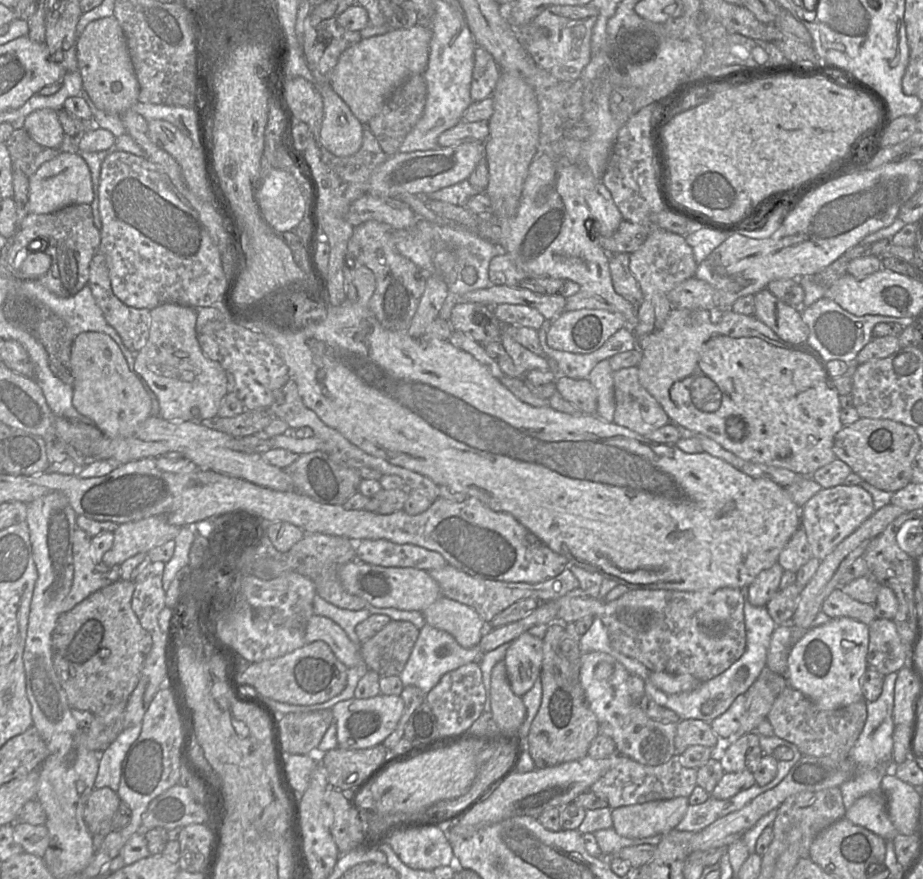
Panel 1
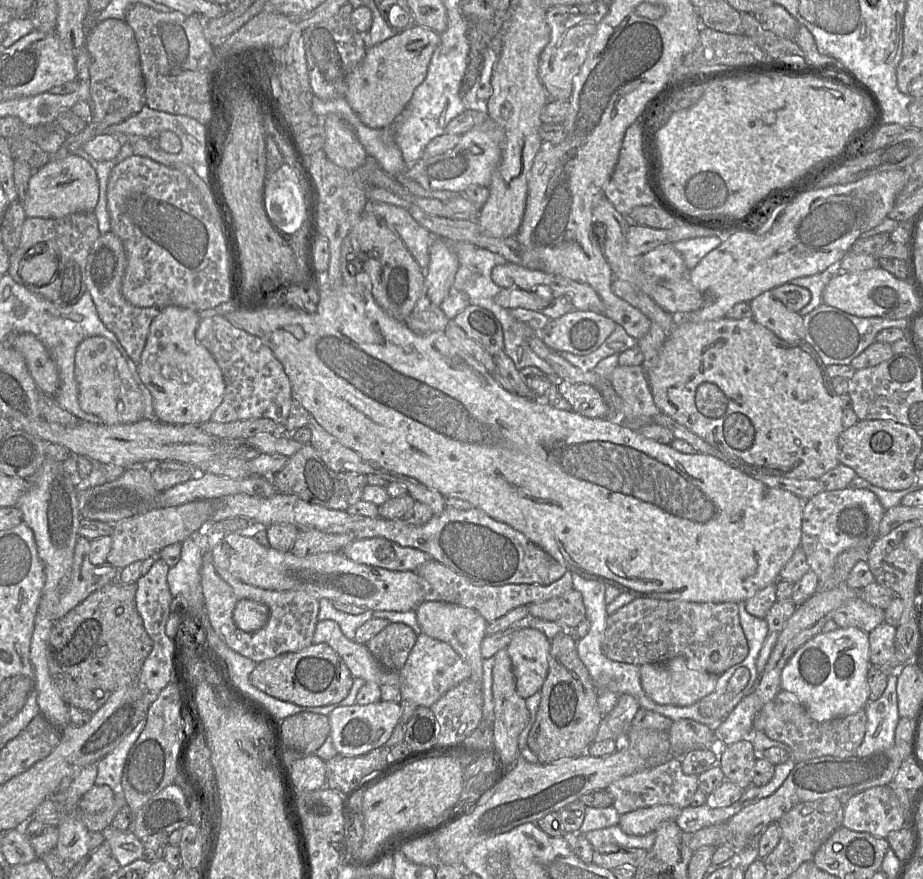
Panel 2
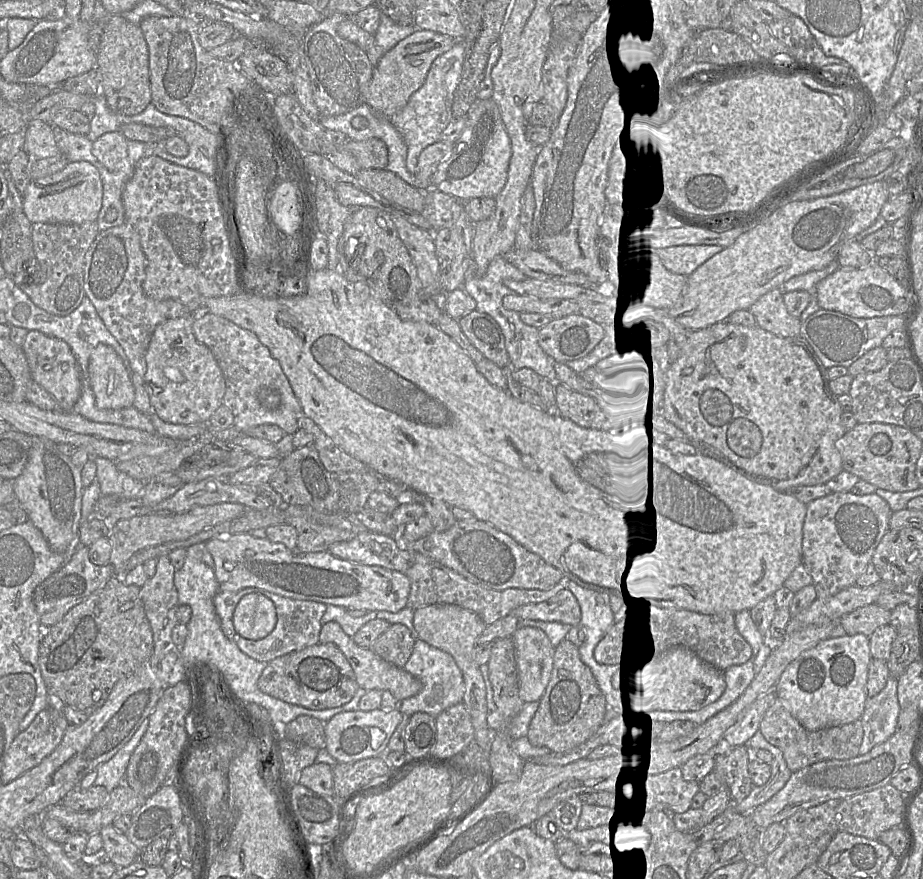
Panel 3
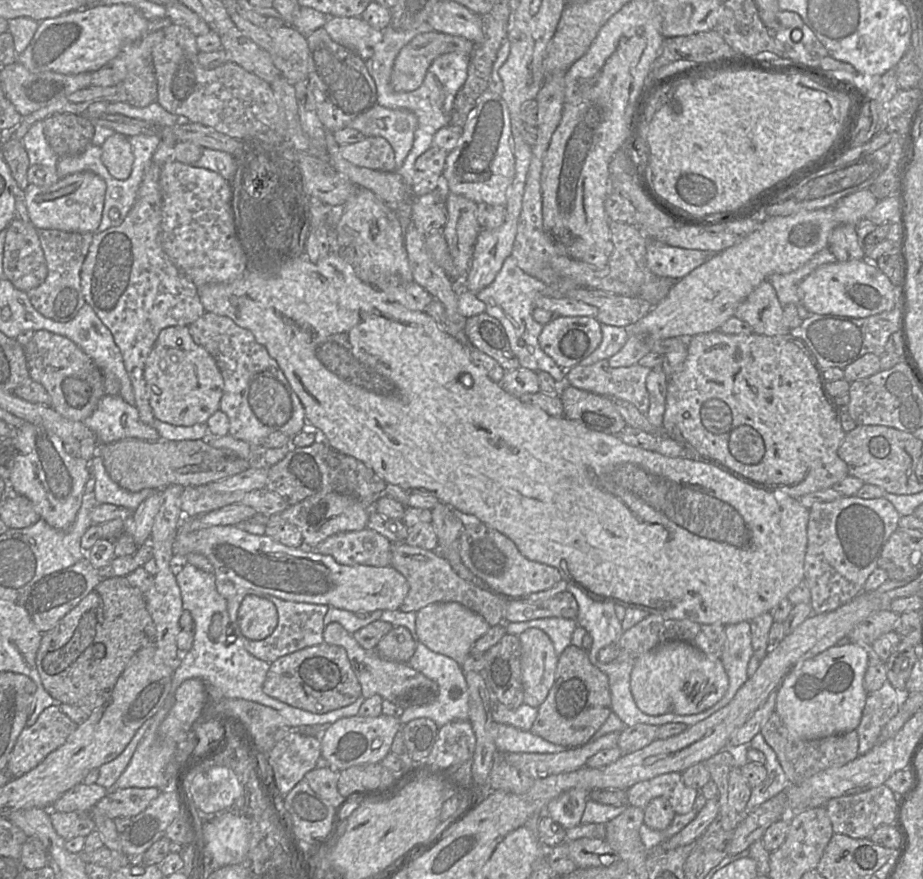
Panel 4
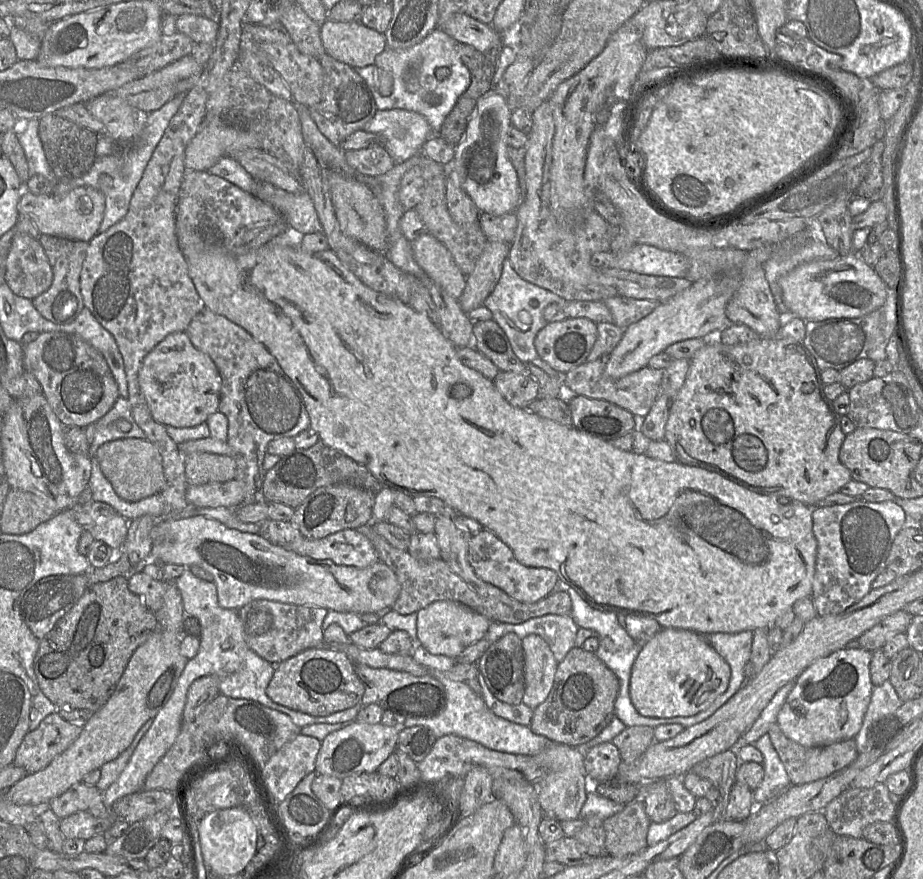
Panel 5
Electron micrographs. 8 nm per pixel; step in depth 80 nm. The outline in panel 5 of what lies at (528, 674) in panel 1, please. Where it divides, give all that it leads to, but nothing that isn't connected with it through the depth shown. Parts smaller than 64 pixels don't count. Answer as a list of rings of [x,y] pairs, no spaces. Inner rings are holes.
[[[538,635],[523,638],[524,697],[523,703],[536,709],[548,697],[558,667],[549,645]]]

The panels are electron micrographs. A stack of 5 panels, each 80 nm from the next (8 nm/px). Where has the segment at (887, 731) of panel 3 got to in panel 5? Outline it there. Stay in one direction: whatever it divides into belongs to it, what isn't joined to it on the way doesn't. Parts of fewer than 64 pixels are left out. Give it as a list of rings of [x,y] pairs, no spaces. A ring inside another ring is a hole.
[[[889,679],[873,687],[862,726],[854,738],[858,754],[864,751],[870,726],[878,719],[894,713],[902,703]]]

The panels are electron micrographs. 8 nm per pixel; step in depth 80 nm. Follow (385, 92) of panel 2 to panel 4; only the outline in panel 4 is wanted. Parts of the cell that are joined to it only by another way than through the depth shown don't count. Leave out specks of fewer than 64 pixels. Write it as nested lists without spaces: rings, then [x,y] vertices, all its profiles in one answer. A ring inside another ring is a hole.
[[[427,26],[418,29],[422,29],[423,31],[413,37],[411,41],[400,50],[394,61],[390,84],[397,92],[411,92],[420,87],[428,67],[439,55],[456,52],[469,56],[475,46],[463,37],[437,32]]]

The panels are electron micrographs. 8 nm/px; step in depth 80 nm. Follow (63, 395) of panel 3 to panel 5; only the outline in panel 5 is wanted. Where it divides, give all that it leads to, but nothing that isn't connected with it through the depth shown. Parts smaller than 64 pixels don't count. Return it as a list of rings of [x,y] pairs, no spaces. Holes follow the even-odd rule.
[[[41,332],[37,339],[23,346],[24,368],[40,383],[52,410],[65,427],[85,428],[103,417],[118,399],[118,385],[103,355],[77,335],[67,332]]]

